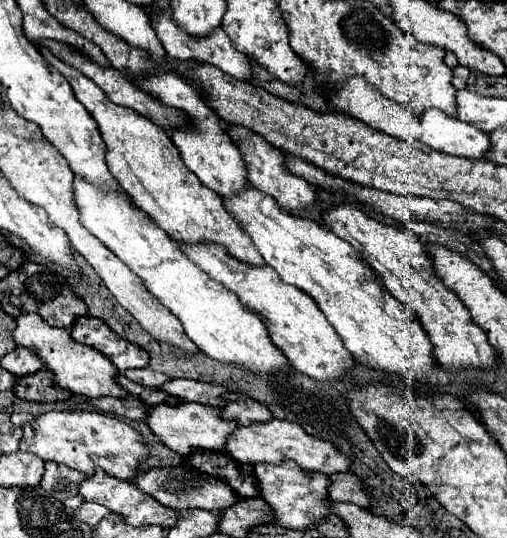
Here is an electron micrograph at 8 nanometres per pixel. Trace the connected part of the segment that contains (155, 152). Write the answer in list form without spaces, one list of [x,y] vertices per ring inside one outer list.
[[[40,47],[40,51],[44,59],[68,79],[76,99],[88,109],[88,113],[98,123],[102,139],[106,141],[106,147],[108,147],[108,153],[106,153],[108,169],[118,179],[120,187],[128,195],[132,195],[132,201],[140,209],[144,209],[176,241],[184,241],[184,243],[214,241],[224,245],[232,257],[244,263],[264,265],[264,259],[254,247],[252,239],[224,209],[224,201],[220,199],[220,195],[204,187],[198,181],[198,177],[192,171],[188,171],[166,129],[160,129],[148,117],[138,115],[134,109],[112,103],[106,97],[106,93],[100,87],[96,87],[86,75],[82,75],[76,69],[70,69],[66,63],[54,57],[48,49]]]

